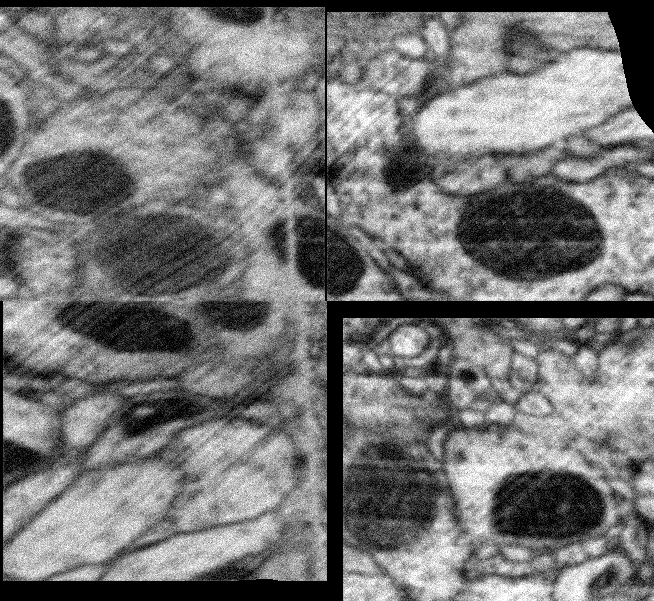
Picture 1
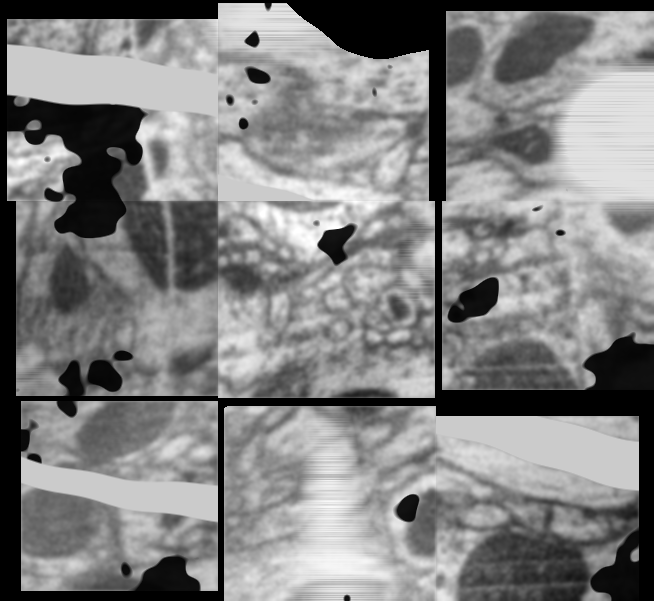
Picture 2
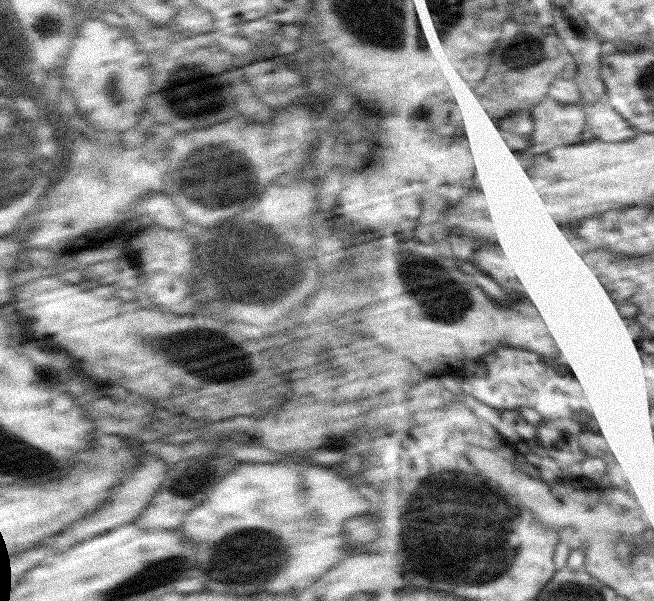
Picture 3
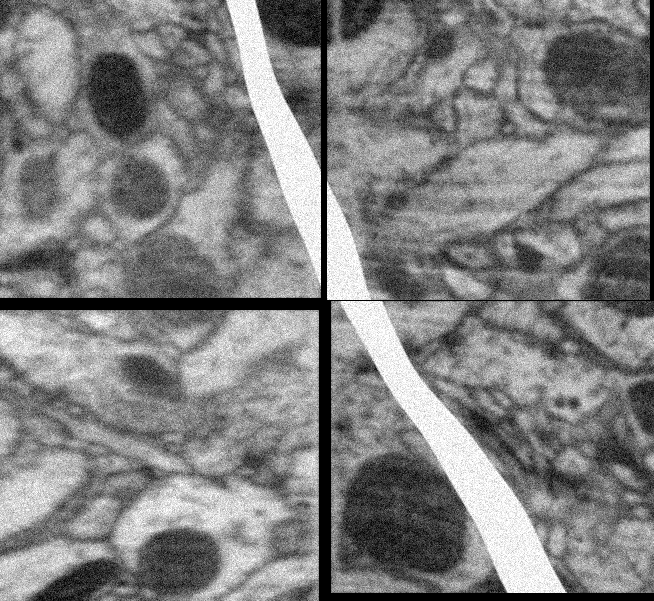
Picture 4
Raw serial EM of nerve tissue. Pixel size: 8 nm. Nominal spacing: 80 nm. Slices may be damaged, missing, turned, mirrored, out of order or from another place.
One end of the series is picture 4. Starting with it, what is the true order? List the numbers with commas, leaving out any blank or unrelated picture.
4, 3, 2, 1

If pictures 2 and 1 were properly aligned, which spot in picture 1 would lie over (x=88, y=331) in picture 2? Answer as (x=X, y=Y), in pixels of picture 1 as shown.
(x=357, y=35)

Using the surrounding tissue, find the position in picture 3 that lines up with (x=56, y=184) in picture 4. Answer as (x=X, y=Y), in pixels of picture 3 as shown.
(x=123, y=169)

